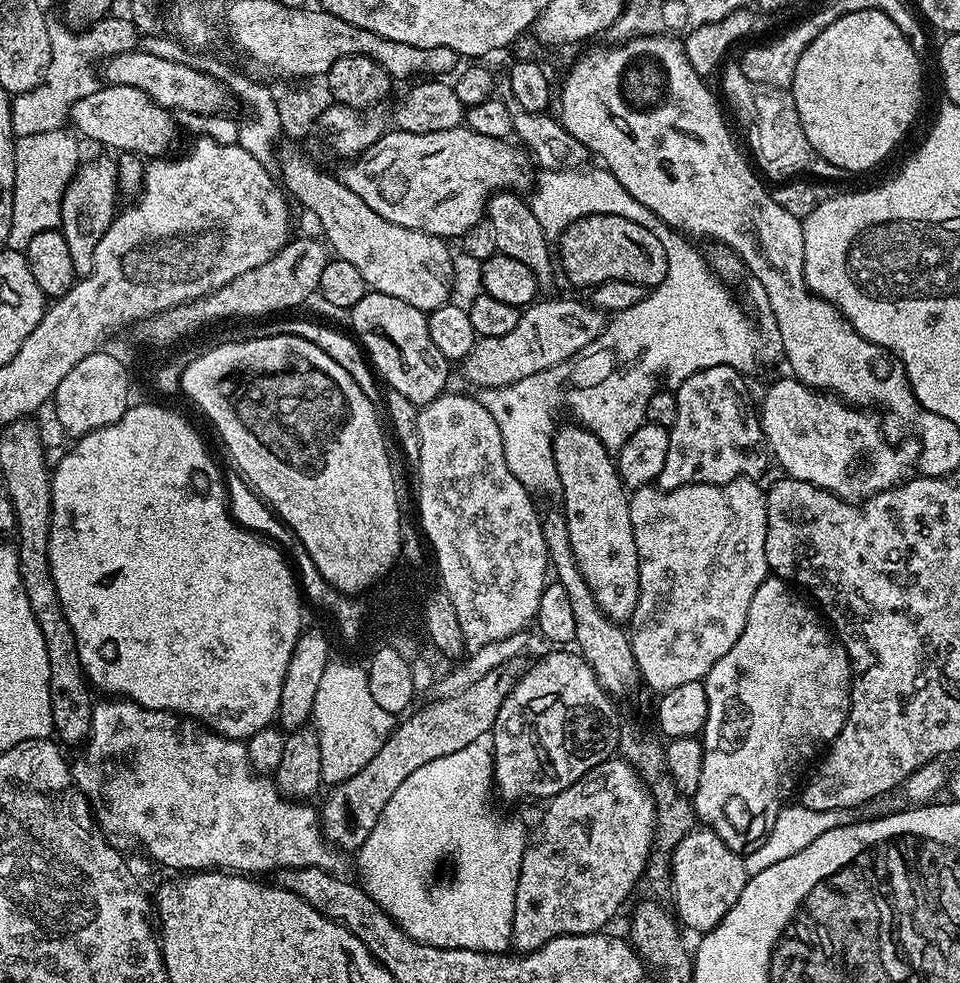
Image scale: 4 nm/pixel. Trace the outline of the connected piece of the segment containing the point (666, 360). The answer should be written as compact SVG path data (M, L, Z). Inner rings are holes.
M645 211L644 217L649 220L650 226L648 228L656 235L658 242L662 242L662 250L666 250L668 274L663 282L655 290L649 291L644 299L638 301L633 308L627 308L625 312L615 313L615 315L607 321L606 327L601 331L600 336L591 340L591 342L589 342L589 344L580 352L576 353L572 359L565 360L563 364L556 364L554 367L548 368L545 372L530 374L526 378L522 378L513 384L507 384L501 388L486 388L479 393L479 400L484 403L486 410L490 410L490 416L494 418L494 422L498 422L498 434L502 434L502 446L504 447L504 453L506 454L506 466L510 466L514 478L518 478L518 482L522 482L522 486L531 490L533 493L554 492L554 494L556 494L560 492L558 470L556 469L554 458L552 457L552 438L558 427L556 411L558 411L559 408L568 407L569 410L577 416L573 417L578 421L581 428L589 428L589 430L591 430L593 434L607 446L607 448L610 450L617 450L627 442L627 439L630 438L635 431L638 431L639 428L646 423L644 419L644 411L650 402L650 398L658 391L658 389L675 390L679 388L682 382L686 382L686 378L690 378L690 374L694 374L703 368L718 366L719 364L725 364L734 370L738 370L745 374L751 374L756 368L756 363L760 360L760 351L763 350L764 344L760 341L759 330L752 325L751 318L740 309L739 302L736 301L726 289L724 289L727 288L725 281L721 280L720 277L712 271L709 261L705 259L705 257L703 260L703 258L700 257L690 245L688 245L691 243L689 243L681 233L669 228L666 222L662 222L662 218L658 218L649 211Z

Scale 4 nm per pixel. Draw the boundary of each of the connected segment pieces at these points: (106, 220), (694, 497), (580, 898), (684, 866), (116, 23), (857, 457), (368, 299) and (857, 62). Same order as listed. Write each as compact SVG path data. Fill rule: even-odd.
M96 156L93 160L88 160L85 164L84 162L85 160L67 181L67 188L62 198L61 222L58 229L66 238L66 247L70 249L74 270L77 277L80 278L90 274L90 270L94 266L94 250L98 250L98 242L102 242L102 234L106 234L106 230L118 215L118 207L116 208L118 166L116 160L113 157Z
M752 478L726 482L725 484L691 484L675 488L669 492L659 486L637 488L628 497L630 506L630 526L634 526L634 542L638 546L638 574L640 575L640 593L638 606L630 621L630 639L636 665L640 671L640 679L645 685L663 694L674 690L674 686L682 686L685 682L703 680L709 670L722 658L722 654L730 654L730 646L738 642L742 630L746 626L746 618L750 614L750 601L758 591L758 586L768 579L770 573L766 562L766 502L768 497L765 489L759 488L757 481Z
M621 758L602 761L578 782L559 789L547 804L536 833L531 833L524 845L518 874L511 947L520 954L538 950L559 936L581 936L607 929L608 920L615 918L632 887L641 883L655 838L655 803L635 769Z
M694 827L692 832L686 834L678 842L677 848L672 852L671 899L674 903L676 902L676 910L674 909L674 912L678 917L679 923L685 929L693 928L696 934L703 934L712 928L716 928L722 922L722 918L726 918L730 906L734 906L734 902L738 902L738 894L742 894L748 879L750 877L744 865L744 856L741 853L730 850L724 845L722 838L718 838L718 834L712 832L711 828Z
M52 12L46 14L46 32L50 41L50 62L44 71L44 80L34 91L26 91L13 97L11 106L11 128L16 138L63 129L72 113L74 102L92 94L100 87L99 79L87 76L92 63L107 60L118 54L137 49L140 33L133 21L109 14L91 23L84 32L74 32Z
M787 379L770 385L764 401L758 404L759 431L763 432L767 447L775 463L776 460L780 463L780 468L784 471L781 473L785 477L810 482L822 490L833 492L838 498L859 502L885 492L888 488L895 488L913 475L920 458L920 449L915 439L905 439L908 440L905 444L895 448L884 437L886 432L882 427L881 417L875 411L853 406L839 396L833 396L831 392L821 392L819 388L812 388L801 380Z
M369 290L350 309L350 316L355 339L388 388L406 394L406 398L417 406L429 404L434 398L444 395L449 387L450 361L438 346L434 346L425 312L410 306L410 302L402 302L402 298L390 298L390 294Z
M873 8L858 10L826 26L826 30L806 46L802 58L798 58L798 70L794 70L790 89L798 106L802 130L806 130L806 142L838 170L864 172L882 163L916 120L916 111L920 108L920 60L921 53L910 46L906 34L898 30L885 12Z

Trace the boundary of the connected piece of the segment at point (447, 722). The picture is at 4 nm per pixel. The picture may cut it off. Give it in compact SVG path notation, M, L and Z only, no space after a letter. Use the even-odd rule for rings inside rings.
M517 658L503 662L464 694L433 699L433 704L426 705L421 712L413 711L404 718L409 720L401 724L399 721L370 762L363 764L350 778L327 789L328 797L318 808L320 831L325 840L336 846L349 844L352 850L358 850L362 842L370 838L370 830L374 830L374 822L378 822L382 810L386 810L386 802L394 798L394 790L398 790L398 786L402 786L414 770L426 766L426 762L434 762L434 758L454 754L454 750L483 741L484 735L495 729L498 710L502 710L505 698L512 693L512 687L526 671L525 661L522 661Z

